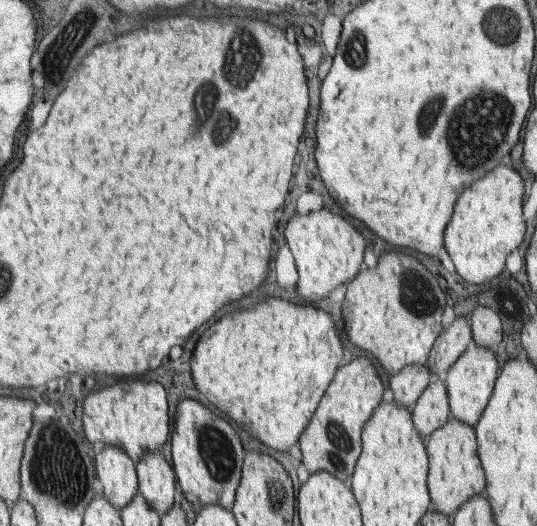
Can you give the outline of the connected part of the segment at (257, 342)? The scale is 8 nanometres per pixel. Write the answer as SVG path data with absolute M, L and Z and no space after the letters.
M271 297L259 301L251 309L227 313L211 325L197 341L191 371L197 389L239 423L246 433L251 431L255 439L273 449L289 451L291 445L300 442L301 434L336 377L343 357L343 339L327 311L316 305L298 305L287 299Z

